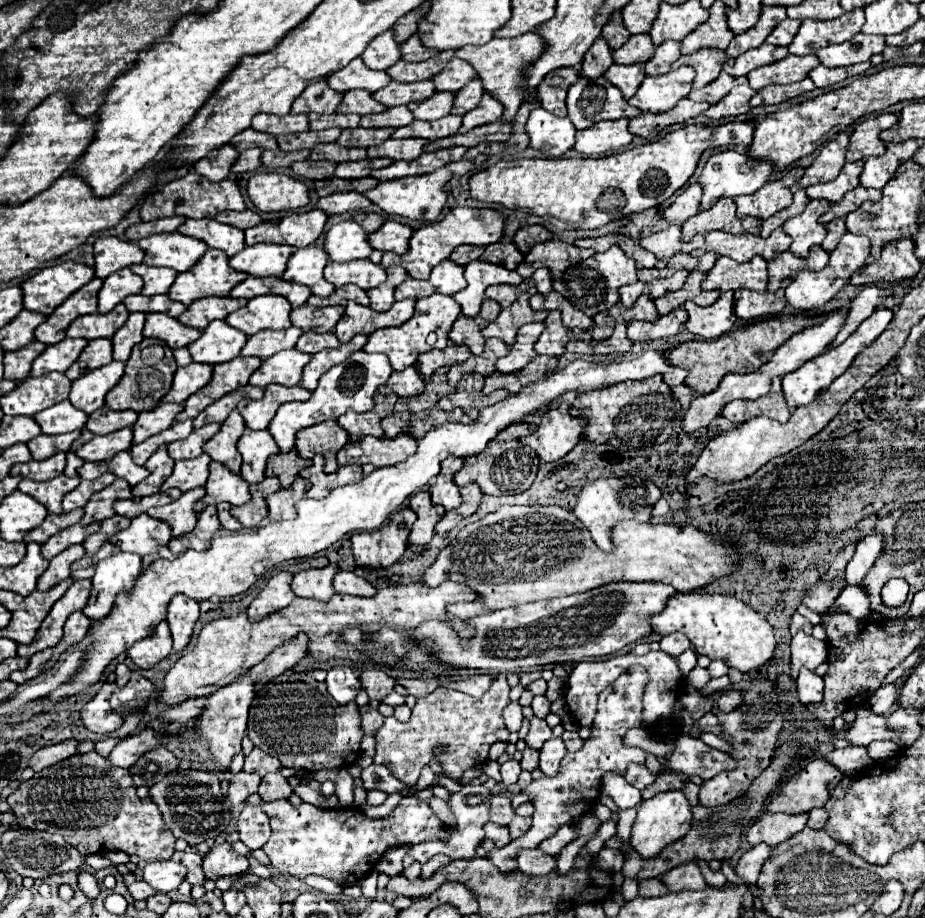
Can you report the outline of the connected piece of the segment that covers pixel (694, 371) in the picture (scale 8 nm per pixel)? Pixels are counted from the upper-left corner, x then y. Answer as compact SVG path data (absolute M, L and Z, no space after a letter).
M776 316L776 318L758 320L758 322L738 328L734 332L728 332L716 340L694 340L694 342L678 344L672 350L668 360L672 366L680 366L680 368L688 370L688 376L684 380L686 386L690 386L692 390L696 390L700 394L708 394L718 388L724 374L728 374L728 372L748 374L748 372L758 370L764 362L768 362L772 358L774 350L784 340L788 340L792 334L796 334L804 328L810 328L818 322L820 322L820 318L816 318L816 316Z

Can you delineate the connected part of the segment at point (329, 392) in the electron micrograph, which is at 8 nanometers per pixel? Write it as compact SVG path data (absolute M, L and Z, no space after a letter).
M364 350L354 352L348 356L342 364L330 368L318 382L318 388L312 392L312 398L308 402L286 402L278 408L276 416L272 418L268 430L274 436L276 444L282 452L290 452L296 442L296 432L314 424L320 424L324 420L334 420L342 416L346 410L354 412L368 412L372 410L374 392L380 384L386 384L392 374L392 366L388 364L388 358L384 354L370 354Z

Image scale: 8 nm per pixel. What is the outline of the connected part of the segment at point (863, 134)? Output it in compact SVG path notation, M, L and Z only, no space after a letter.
M882 112L878 116L866 118L864 122L856 124L852 136L850 136L850 144L846 150L846 160L854 162L854 160L862 160L868 156L882 156L886 146L880 140L880 132L886 128L892 128L896 124L896 116Z

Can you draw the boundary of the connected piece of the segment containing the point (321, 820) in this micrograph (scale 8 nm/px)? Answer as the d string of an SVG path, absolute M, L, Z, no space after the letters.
M404 798L398 808L380 820L366 818L360 808L324 810L312 804L294 808L288 800L262 802L262 810L270 816L272 836L264 844L264 852L270 864L278 872L292 874L304 880L310 874L318 874L338 882L340 886L358 884L366 874L374 870L382 854L398 844L416 844L430 838L446 836L442 822L432 814L428 802Z

